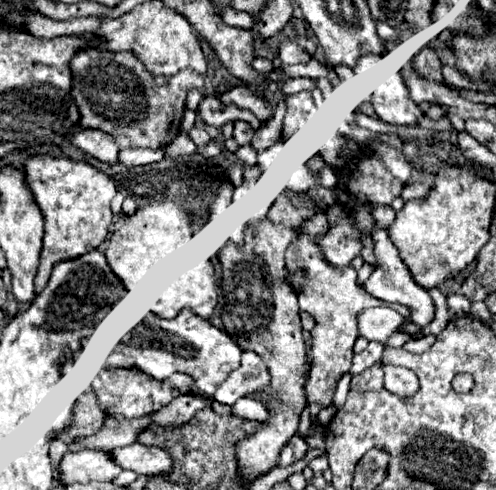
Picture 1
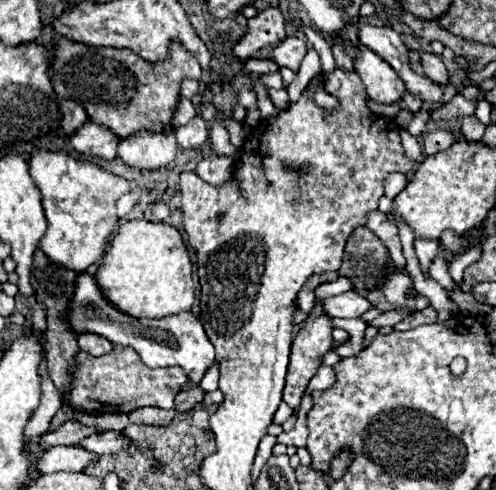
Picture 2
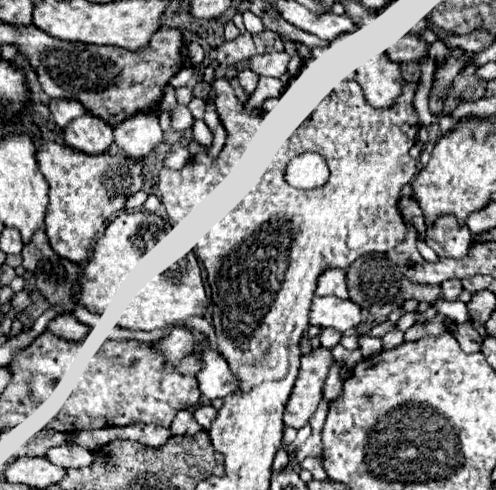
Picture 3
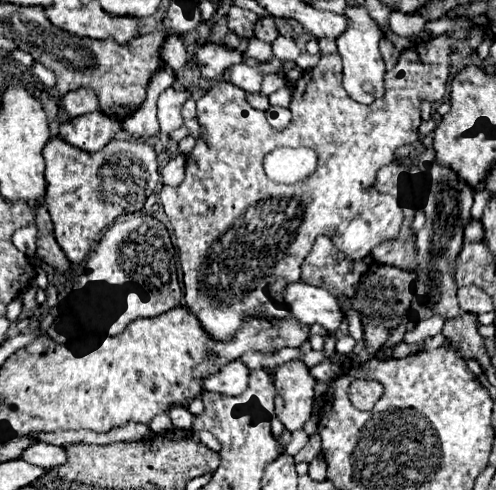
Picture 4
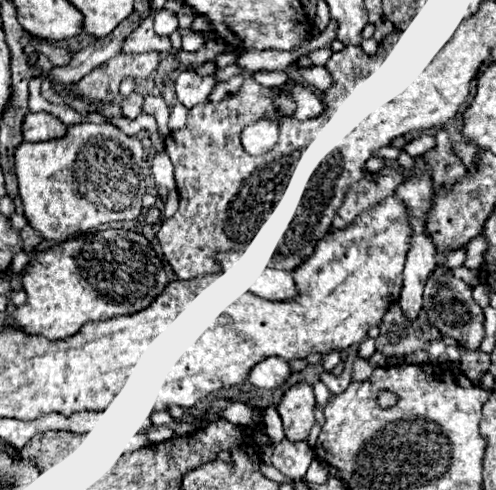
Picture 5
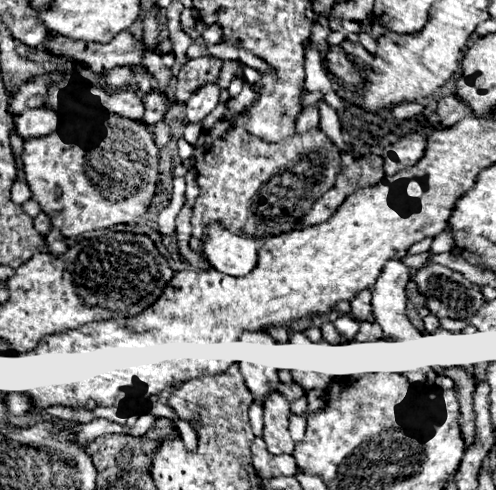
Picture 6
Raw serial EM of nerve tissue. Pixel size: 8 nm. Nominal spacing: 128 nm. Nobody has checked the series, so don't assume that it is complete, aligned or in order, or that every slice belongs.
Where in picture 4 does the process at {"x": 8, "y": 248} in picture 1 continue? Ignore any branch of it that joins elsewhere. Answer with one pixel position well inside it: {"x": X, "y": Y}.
{"x": 14, "y": 138}

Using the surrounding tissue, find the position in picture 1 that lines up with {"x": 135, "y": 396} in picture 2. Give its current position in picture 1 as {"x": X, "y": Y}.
{"x": 140, "y": 408}

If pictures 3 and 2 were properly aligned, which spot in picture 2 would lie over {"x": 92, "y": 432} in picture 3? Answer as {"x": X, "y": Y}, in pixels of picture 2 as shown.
{"x": 96, "y": 422}

